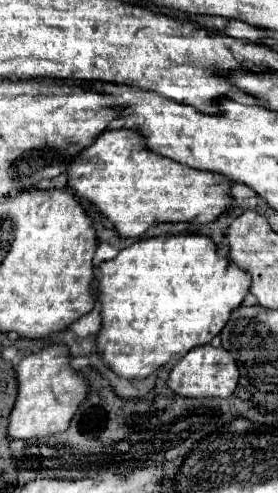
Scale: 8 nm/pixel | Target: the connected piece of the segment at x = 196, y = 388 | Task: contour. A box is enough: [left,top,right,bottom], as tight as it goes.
[169,345,239,397]

